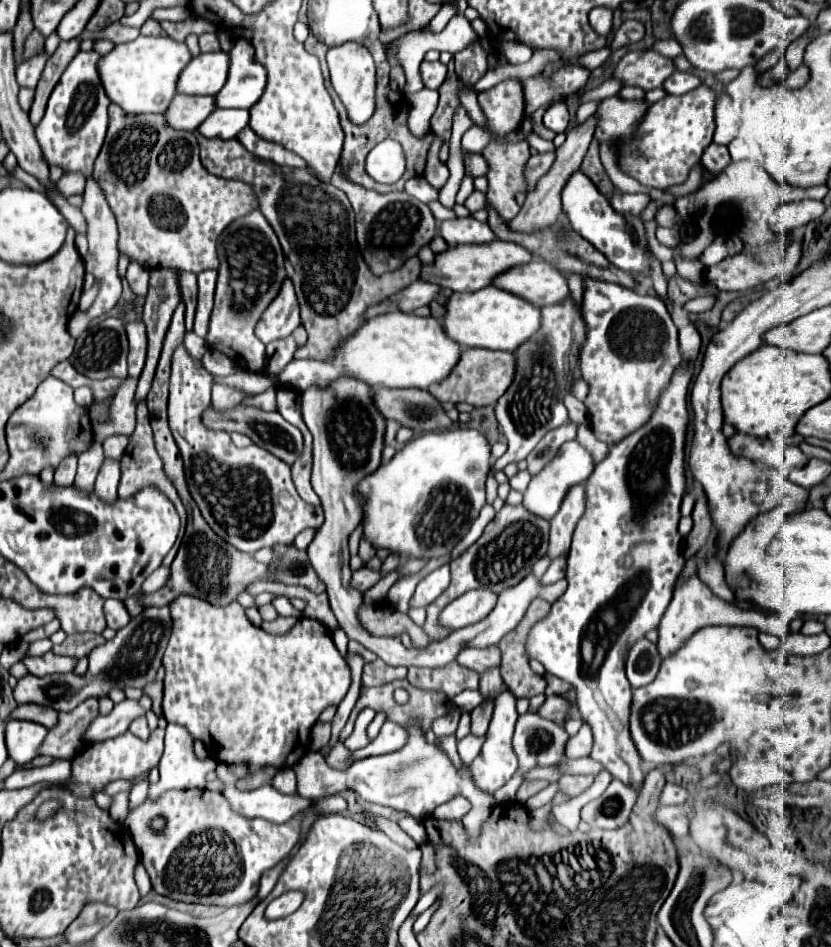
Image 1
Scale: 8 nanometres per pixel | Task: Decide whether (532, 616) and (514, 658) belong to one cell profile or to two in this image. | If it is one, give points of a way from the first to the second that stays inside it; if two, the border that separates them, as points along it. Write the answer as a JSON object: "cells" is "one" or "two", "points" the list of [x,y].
{"cells":"one","points":[[517,650]]}

